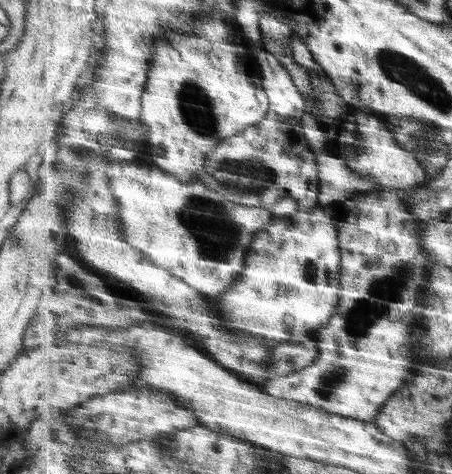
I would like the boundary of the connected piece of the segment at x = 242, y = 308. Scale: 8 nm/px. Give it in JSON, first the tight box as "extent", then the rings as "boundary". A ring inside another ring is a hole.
{"extent":[209,211,343,347],"boundary":[[[299,211],[288,218],[272,220],[268,229],[254,237],[246,259],[246,268],[232,282],[226,295],[209,297],[218,307],[224,325],[232,327],[242,341],[258,341],[270,347],[276,347],[276,343],[286,341],[310,341],[306,335],[312,335],[314,329],[325,328],[334,316],[336,308],[340,306],[343,253],[339,236],[339,226],[331,221],[329,211]]]}

